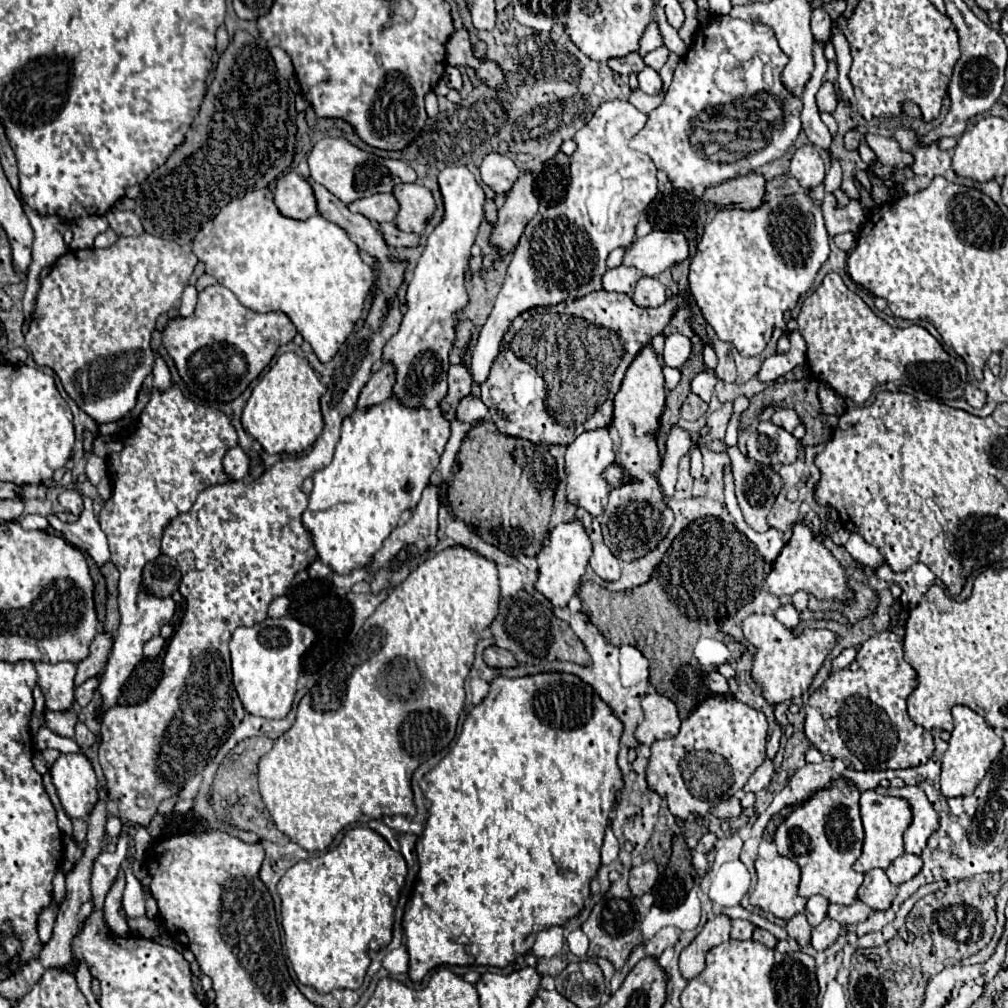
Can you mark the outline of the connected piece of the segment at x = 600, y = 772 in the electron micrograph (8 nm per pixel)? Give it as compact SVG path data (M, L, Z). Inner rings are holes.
M547 672L523 678L499 676L491 682L487 698L467 714L461 736L457 738L451 752L419 782L431 808L429 808L429 820L423 830L423 838L417 840L417 856L419 856L419 882L415 886L417 896L411 898L403 914L405 946L409 952L409 978L413 982L421 982L423 976L437 966L505 968L513 960L525 956L531 950L539 932L549 930L553 926L565 926L567 920L571 920L583 910L583 902L589 898L589 882L601 866L599 850L603 844L605 828L609 826L609 814L613 812L613 806L619 800L619 792L623 790L621 770L617 766L621 732L623 724L613 716L611 708L595 694L595 690L589 684L581 682L573 674Z

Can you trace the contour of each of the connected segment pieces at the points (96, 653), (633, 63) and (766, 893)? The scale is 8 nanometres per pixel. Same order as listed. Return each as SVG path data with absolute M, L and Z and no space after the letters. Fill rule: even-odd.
M97 634L95 640L91 642L89 656L83 658L77 664L77 676L75 676L75 686L81 686L85 680L97 676L109 658L111 652L111 636L109 634Z
M633 52L633 54L627 54L627 56L621 56L621 58L611 58L609 62L607 62L607 66L611 68L611 70L615 70L617 74L623 74L623 76L627 76L627 74L631 74L631 72L641 72L643 68L645 68L645 62L643 62L643 58L637 54L637 52Z
M777 856L771 862L757 858L755 870L759 880L751 892L753 906L759 906L783 920L789 920L805 910L807 900L797 894L799 866L793 860L785 856Z

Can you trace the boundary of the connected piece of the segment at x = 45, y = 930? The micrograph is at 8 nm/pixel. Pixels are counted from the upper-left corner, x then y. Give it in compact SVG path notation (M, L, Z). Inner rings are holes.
M51 902L41 914L39 914L37 920L37 932L38 936L43 944L47 943L53 931L53 926L57 917L57 904Z

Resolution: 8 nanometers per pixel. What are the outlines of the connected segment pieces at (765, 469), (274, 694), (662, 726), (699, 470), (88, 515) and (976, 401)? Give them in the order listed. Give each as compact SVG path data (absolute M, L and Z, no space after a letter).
M727 448L725 452L731 454L735 494L739 500L739 508L745 516L745 522L755 532L767 532L769 526L765 518L783 488L779 472L775 472L769 466L747 460L745 456L741 456L737 448Z
M291 616L267 618L251 628L237 628L233 632L229 642L233 686L249 714L275 720L289 714L301 674L301 658L313 640L313 630Z
M647 694L641 702L643 712L645 712L645 720L639 724L635 738L645 744L651 746L655 740L663 740L663 738L673 738L679 732L679 716L677 716L677 708L675 704L661 696L661 694Z
M696 445L693 453L691 454L690 473L694 479L699 479L702 477L702 473L703 473L702 454L697 445Z
M85 498L85 508L79 516L77 522L61 522L55 514L47 514L45 516L47 522L63 534L63 538L73 544L79 550L85 550L95 562L97 566L105 566L107 562L111 562L111 552L109 552L109 542L105 532L101 530L93 508L91 508L91 498Z
M967 384L967 388L965 388L965 400L967 400L973 408L983 408L983 406L985 406L985 398L987 398L987 394L985 394L983 390Z

